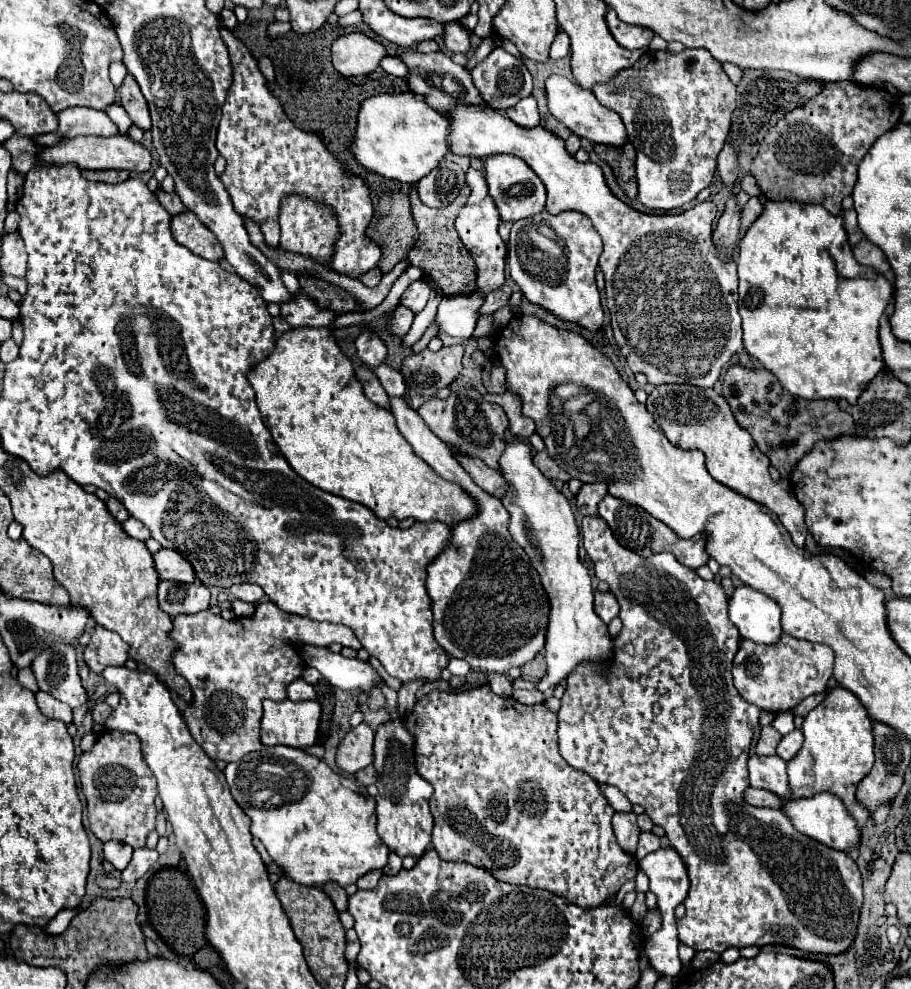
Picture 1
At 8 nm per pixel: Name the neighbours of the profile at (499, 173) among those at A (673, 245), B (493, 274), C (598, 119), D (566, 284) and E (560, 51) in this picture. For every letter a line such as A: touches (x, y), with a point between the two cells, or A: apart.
A: touches (528, 166)
B: touches (491, 196)
C: apart
D: touches (528, 216)
E: apart

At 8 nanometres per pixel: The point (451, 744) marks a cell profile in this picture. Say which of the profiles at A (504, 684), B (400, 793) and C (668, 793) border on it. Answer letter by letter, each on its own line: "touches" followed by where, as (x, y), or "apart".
A: touches (498, 694)
B: touches (422, 778)
C: touches (563, 758)

